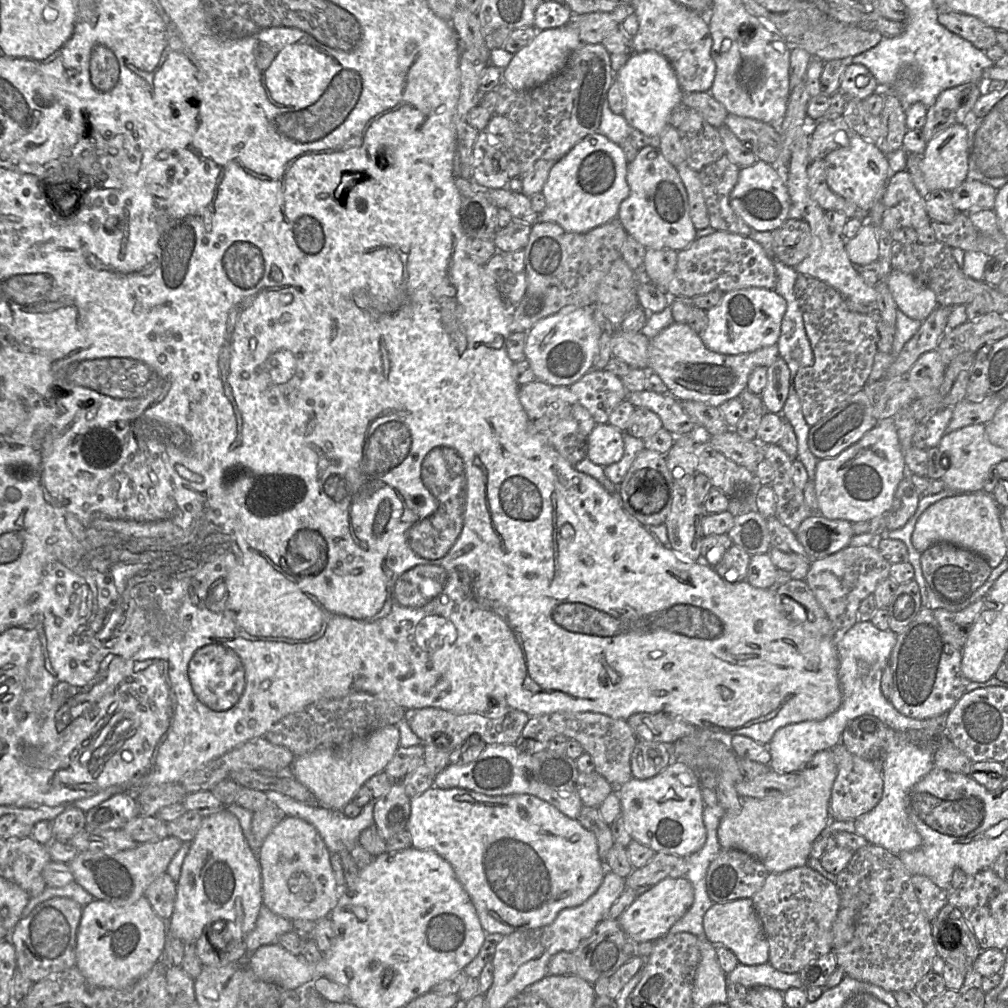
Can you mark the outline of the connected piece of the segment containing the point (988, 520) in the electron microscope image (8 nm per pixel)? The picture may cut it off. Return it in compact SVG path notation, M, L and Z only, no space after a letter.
M984 491L944 498L927 508L919 517L912 533L912 544L922 553L933 544L951 543L981 555L993 569L1006 557L1007 552L999 519L1000 509L1003 510L993 496Z

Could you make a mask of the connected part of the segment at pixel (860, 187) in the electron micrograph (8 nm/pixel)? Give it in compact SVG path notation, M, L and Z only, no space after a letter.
M858 134L850 139L848 146L830 152L823 160L829 188L867 212L876 201L883 199L884 188L892 174L895 174L892 173L887 157L880 150L879 144L870 142Z

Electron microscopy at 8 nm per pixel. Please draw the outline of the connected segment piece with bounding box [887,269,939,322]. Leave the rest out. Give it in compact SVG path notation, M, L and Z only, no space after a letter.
M892 269L887 285L897 308L911 319L923 322L939 306L935 293L909 274Z

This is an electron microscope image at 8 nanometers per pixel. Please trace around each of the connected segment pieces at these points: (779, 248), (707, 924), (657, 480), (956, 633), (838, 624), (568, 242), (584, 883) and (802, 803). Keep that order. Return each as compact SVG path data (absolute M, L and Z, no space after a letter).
M786 219L777 229L772 231L772 249L775 256L785 265L795 267L808 255L812 242L809 224L804 219Z
M752 898L714 903L704 915L703 927L705 938L715 946L731 950L740 964L759 965L769 962L769 943Z
M641 469L627 481L629 504L642 514L651 515L664 508L668 501L668 486L663 475L652 469Z
M984 596L961 611L949 611L945 608L933 610L935 619L944 633L950 637L950 643L954 647L962 651L969 632L985 603Z
M876 545L860 547L847 546L846 548L843 548L827 557L812 560L805 581L820 606L826 612L828 618L837 631L837 634L840 635L840 633L846 632L857 622L857 611L860 603L867 596L873 594L880 582L889 577L890 568L891 564L881 556Z
M618 218L587 233L567 232L554 222L536 222L531 227L528 243L524 248L527 289L519 304L513 307L515 330L528 332L538 321L558 313L560 309L568 305L593 307L596 304L597 288L609 272L613 262L622 257L621 249L627 236Z
M432 786L422 794L411 798L411 813L406 830L412 838L412 846L421 850L433 850L452 866L458 881L469 895L486 933L499 933L503 936L518 930L538 929L550 925L559 912L565 908L581 905L589 899L601 885L607 871L605 863L598 853L598 844L593 832L585 829L577 819L572 819L560 812L548 802L530 794L488 796L462 788L441 789Z
M832 750L817 752L810 762L799 771L799 785L787 792L775 793L765 798L743 797L739 814L727 814L718 827L721 848L739 849L761 861L769 873L780 873L807 864L814 841L831 821L829 801L837 775L837 765Z

